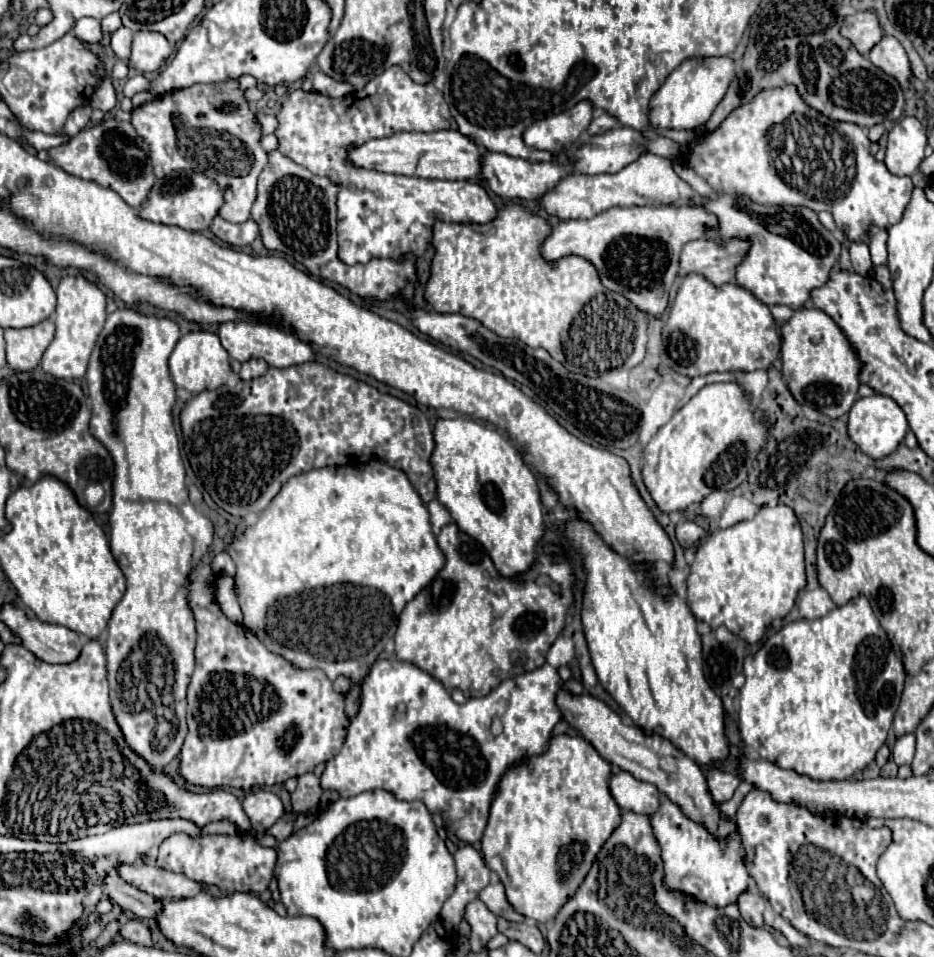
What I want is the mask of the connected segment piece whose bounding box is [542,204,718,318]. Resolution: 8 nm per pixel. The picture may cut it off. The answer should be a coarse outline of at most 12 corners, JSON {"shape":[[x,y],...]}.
{"shape":[[702,204],[614,208],[556,224],[546,260],[590,260],[656,318]]}

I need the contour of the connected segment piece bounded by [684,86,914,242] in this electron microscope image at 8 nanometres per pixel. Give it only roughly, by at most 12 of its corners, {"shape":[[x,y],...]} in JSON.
{"shape":[[762,88],[684,158],[718,194],[828,210],[850,242],[914,188],[864,128]]}

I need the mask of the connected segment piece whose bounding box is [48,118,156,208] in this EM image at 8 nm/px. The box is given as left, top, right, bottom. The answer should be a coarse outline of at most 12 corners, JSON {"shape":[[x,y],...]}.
{"shape":[[104,118],[48,156],[134,208],[156,182],[130,122]]}

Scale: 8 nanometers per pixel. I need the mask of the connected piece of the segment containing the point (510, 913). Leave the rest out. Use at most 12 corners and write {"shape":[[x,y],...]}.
{"shape":[[490,882],[480,900],[512,922],[524,922],[504,894],[502,882]]}

